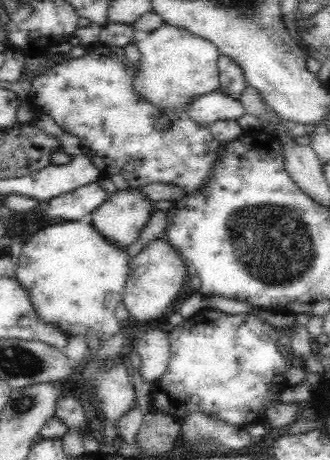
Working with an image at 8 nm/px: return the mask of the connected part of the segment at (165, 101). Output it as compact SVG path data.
M164 22L152 32L138 29L134 34L134 43L139 48L135 92L143 97L144 102L159 108L160 112L185 112L192 100L221 88L218 69L220 51L214 43L182 27Z

